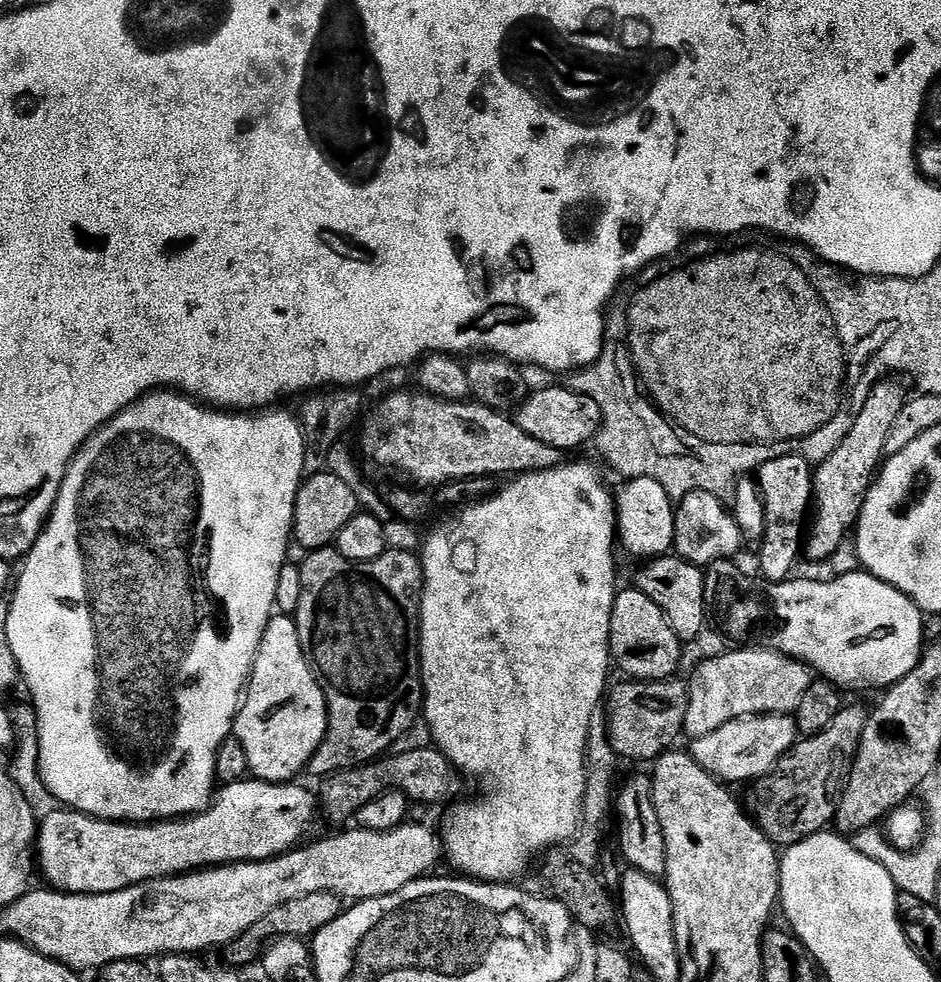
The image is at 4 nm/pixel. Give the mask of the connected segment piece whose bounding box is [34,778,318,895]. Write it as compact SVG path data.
M247 779L236 780L224 789L221 787L205 811L187 818L173 818L163 822L117 822L87 816L85 812L52 812L38 824L34 852L38 857L39 871L44 871L45 878L49 880L47 883L53 889L63 893L102 895L147 880L193 873L209 866L264 861L289 853L311 830L316 812L318 816L317 797L299 788L296 782L271 784L265 780Z

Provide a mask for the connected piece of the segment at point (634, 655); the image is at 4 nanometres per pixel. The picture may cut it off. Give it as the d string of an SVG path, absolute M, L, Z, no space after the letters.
M632 586L629 592L624 590L617 591L616 601L612 607L612 617L610 618L610 638L608 647L610 649L611 659L625 672L625 677L633 681L641 680L666 680L677 675L680 668L680 648L682 641L676 637L676 632L670 626L670 622L664 617L664 611L661 610L646 594L642 594L640 589Z

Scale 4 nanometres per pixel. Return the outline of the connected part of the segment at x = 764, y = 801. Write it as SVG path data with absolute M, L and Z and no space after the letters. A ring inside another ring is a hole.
M852 704L849 708L847 705L841 707L840 712L833 718L832 724L823 728L816 736L805 736L797 739L796 722L791 715L749 716L728 722L724 726L720 726L715 732L703 735L700 739L692 740L688 752L711 776L724 784L758 778L768 773L776 765L769 776L764 776L761 780L753 782L752 789L748 792L748 804L746 800L746 811L755 820L756 825L767 834L768 839L773 844L787 846L825 831L835 821L838 803L836 756L840 760L846 759L845 761L847 761L850 754L855 753L864 733L865 719L866 712L863 712L858 705Z

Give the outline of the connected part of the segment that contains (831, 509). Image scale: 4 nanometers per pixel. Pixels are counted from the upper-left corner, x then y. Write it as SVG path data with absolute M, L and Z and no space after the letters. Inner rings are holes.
M877 382L871 385L867 396L863 397L860 413L855 413L850 427L844 433L843 440L835 445L836 448L814 472L814 512L816 508L816 521L812 524L812 533L806 536L806 556L812 560L828 560L844 544L844 539L849 539L850 533L855 529L863 506L864 496L874 483L878 467L885 459L884 447L886 446L887 431L894 425L894 420L898 418L899 412L904 408L906 395L904 388L900 384L884 384L888 382Z

